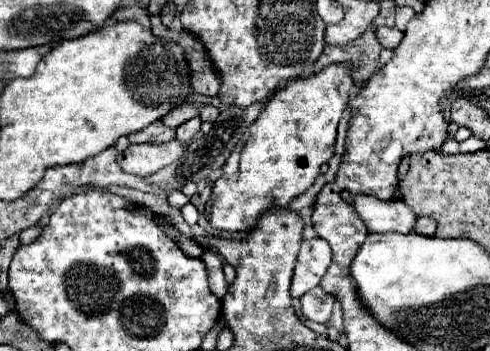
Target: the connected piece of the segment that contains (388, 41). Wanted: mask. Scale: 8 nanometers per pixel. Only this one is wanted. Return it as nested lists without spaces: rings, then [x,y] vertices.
[[[377,27],[375,35],[385,49],[395,49],[403,39],[403,33],[397,27]]]

